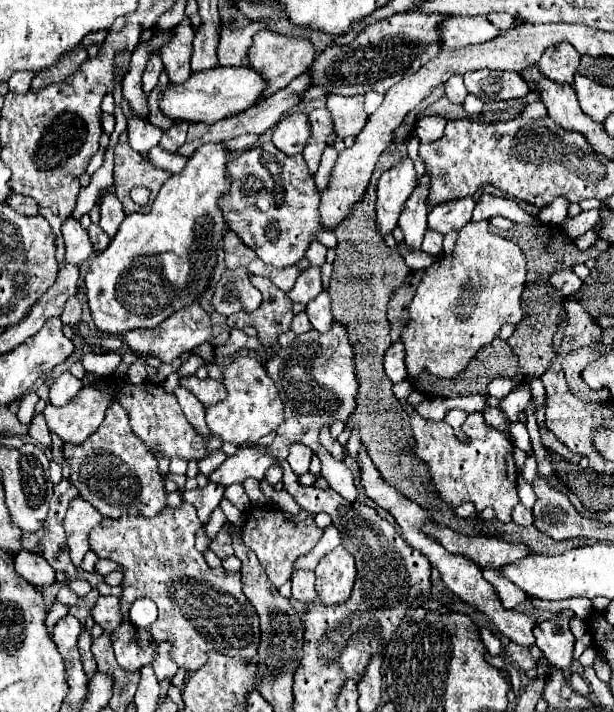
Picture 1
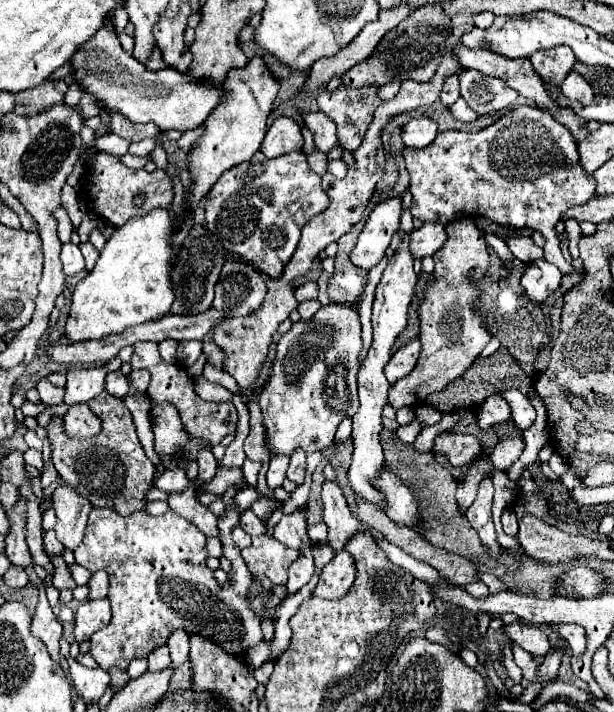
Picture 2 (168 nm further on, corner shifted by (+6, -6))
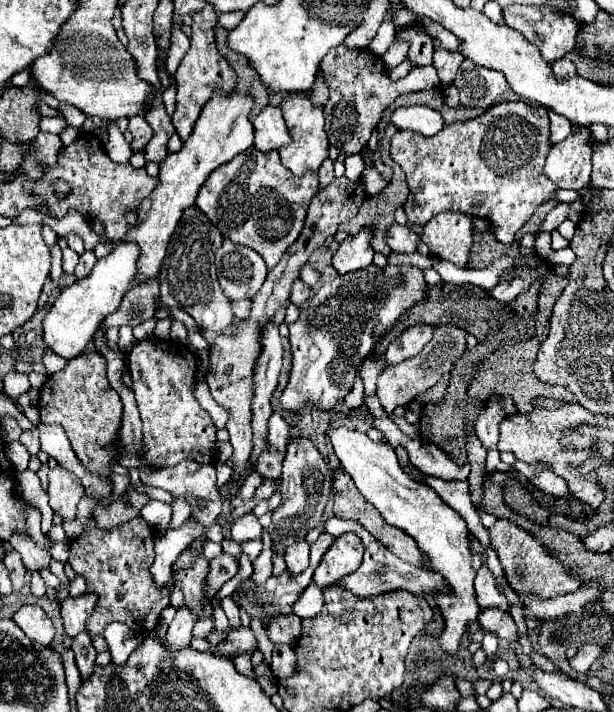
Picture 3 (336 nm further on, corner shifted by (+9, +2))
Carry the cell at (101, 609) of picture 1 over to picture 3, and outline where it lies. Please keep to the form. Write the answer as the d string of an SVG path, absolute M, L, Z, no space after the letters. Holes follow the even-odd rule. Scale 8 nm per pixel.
M83 594L77 598L67 596L67 598L59 600L59 614L61 614L67 636L73 638L85 630L87 618L93 612L95 602L97 602L97 596L93 596L93 594Z

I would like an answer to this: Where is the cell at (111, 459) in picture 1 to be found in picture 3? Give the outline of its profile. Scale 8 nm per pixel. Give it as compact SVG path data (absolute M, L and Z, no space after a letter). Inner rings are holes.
M83 352L81 356L67 362L67 366L51 374L39 392L39 414L41 422L61 424L73 452L87 470L109 470L115 462L115 442L121 426L123 404L119 394L107 382L107 362L99 352Z

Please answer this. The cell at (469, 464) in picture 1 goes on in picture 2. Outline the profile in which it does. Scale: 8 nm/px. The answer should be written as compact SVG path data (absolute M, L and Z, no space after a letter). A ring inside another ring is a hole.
M442 432L434 438L432 452L446 456L454 468L470 470L474 462L484 454L484 448L480 446L478 438L472 434Z

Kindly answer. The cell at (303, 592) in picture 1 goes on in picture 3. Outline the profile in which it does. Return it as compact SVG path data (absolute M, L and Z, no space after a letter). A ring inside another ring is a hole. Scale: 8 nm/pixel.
M299 540L297 544L285 548L285 562L291 574L303 572L309 566L309 544L305 540Z

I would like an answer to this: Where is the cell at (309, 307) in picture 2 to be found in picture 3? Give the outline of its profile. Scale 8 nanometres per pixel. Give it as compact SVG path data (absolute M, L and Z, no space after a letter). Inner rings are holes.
M295 280L293 288L291 288L291 302L295 306L301 306L309 298L309 292L311 292L311 288L303 280Z

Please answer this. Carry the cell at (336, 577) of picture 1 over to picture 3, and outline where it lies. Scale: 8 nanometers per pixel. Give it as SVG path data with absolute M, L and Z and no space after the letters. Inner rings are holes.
M347 532L341 534L331 548L325 552L325 556L321 558L319 566L315 568L313 574L313 582L319 588L331 586L333 582L337 582L339 578L347 576L349 572L357 570L357 566L361 564L361 556L363 556L363 544L361 538L355 532Z

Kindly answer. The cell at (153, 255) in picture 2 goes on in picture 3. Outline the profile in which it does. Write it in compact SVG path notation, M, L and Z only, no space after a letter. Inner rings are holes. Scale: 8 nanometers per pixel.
M115 244L115 250L109 256L97 260L93 272L87 278L65 288L57 296L43 320L43 342L53 354L71 360L85 350L85 344L95 336L101 318L113 314L119 308L125 292L135 288L133 278L137 272L137 258L137 244Z

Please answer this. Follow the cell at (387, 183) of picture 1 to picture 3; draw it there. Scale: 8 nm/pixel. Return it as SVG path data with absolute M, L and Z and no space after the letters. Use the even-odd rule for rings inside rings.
M369 228L361 230L359 234L351 236L349 240L339 244L339 250L335 252L331 266L339 272L339 274L347 274L347 272L355 272L361 270L365 266L369 266L373 262L373 248L371 248L371 238L373 232Z

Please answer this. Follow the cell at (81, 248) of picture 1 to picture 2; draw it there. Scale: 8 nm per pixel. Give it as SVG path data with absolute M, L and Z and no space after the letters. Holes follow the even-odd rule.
M72 242L64 244L64 246L62 246L60 260L62 260L62 264L64 264L64 274L66 274L66 276L74 276L74 274L78 274L80 270L84 270L84 256L82 256L78 244L72 244Z

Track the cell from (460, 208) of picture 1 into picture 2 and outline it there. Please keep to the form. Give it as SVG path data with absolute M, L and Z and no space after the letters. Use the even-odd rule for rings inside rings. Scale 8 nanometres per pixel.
M424 224L410 234L410 252L414 258L432 256L448 240L446 224Z

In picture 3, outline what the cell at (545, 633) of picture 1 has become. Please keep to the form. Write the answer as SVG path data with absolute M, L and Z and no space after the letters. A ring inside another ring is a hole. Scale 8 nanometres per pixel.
M485 608L479 612L477 618L479 626L483 632L491 632L507 642L517 642L519 634L517 634L517 626L511 618L509 612L501 612L499 608Z

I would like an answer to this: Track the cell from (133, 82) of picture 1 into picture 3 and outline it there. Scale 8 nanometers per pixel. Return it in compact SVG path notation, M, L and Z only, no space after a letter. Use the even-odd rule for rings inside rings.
M133 116L133 118L129 120L129 130L131 130L131 134L133 134L133 142L131 142L133 152L143 150L145 144L147 144L147 142L151 140L151 136L153 136L153 130L149 128L149 124L145 122L143 116Z

